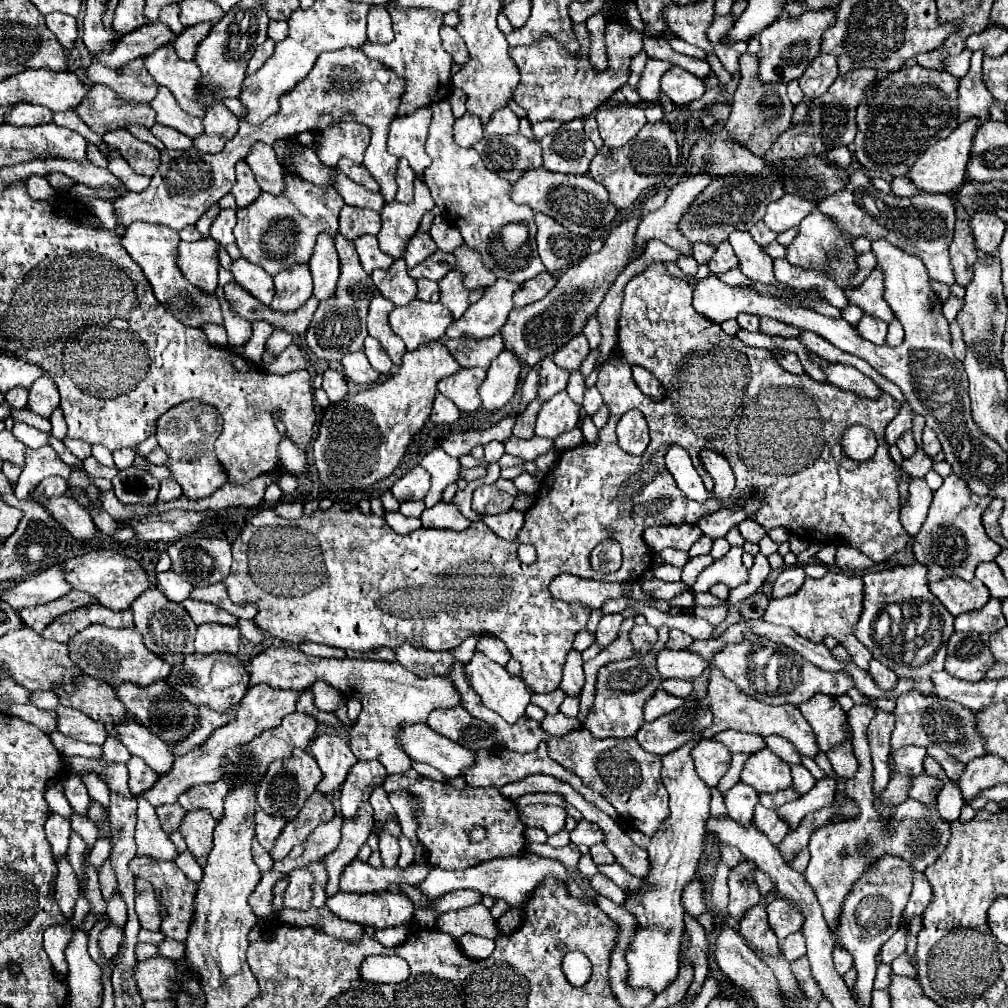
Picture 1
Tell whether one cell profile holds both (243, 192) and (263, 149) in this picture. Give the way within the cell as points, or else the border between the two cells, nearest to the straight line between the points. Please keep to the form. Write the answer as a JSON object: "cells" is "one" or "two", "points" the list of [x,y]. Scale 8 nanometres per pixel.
{"cells":"two","points":[[245,160],[248,163],[248,166],[252,169],[253,175],[255,176],[256,182],[260,185],[261,191]]}

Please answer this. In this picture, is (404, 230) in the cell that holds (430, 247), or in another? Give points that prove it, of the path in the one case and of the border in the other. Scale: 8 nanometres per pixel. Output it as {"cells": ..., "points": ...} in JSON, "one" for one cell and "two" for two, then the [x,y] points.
{"cells":"two","points":[[404,257],[404,254],[406,253],[406,248],[408,247],[408,242],[412,239],[412,236],[414,236],[414,234],[419,230]]}

